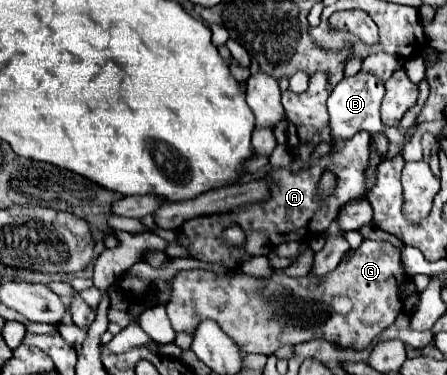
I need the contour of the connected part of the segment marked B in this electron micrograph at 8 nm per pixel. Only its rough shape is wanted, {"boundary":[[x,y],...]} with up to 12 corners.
{"boundary":[[360,70],[328,98],[330,126],[350,138],[385,132],[404,149],[400,127],[380,120],[384,82]]}

